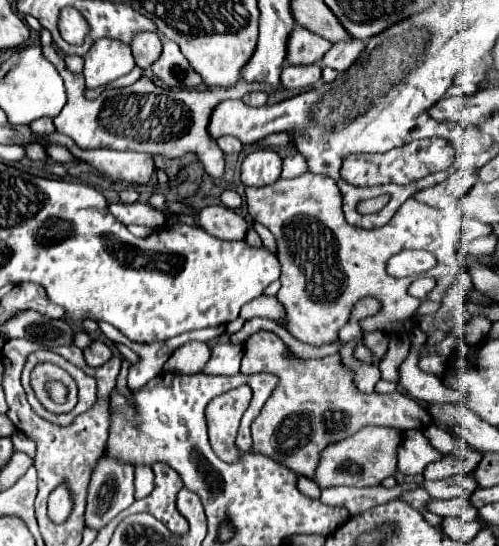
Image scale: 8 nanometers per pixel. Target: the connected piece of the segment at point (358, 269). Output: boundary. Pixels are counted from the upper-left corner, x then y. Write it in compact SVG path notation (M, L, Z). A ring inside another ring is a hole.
M303 173L295 179L279 179L261 189L247 189L247 207L253 221L265 225L277 241L277 259L281 263L281 289L277 301L285 309L285 329L299 341L321 347L339 339L339 329L347 323L351 307L371 295L383 303L381 311L361 321L365 333L383 331L387 335L405 335L413 329L415 311L421 301L407 293L415 277L395 279L385 273L385 261L403 249L427 249L435 253L437 265L429 277L437 279L443 297L461 273L463 263L443 249L437 231L439 211L407 199L395 217L379 229L359 229L345 221L341 193L333 179L325 175Z

